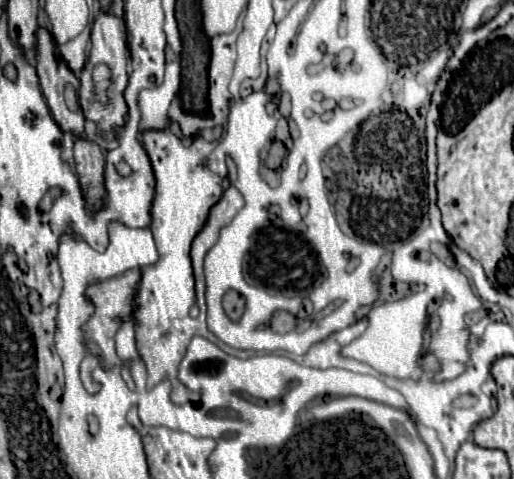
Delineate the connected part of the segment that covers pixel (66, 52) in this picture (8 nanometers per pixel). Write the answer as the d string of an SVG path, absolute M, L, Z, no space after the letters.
M91 25L85 27L75 39L67 41L65 45L59 45L59 53L63 55L63 59L67 61L67 65L79 73L85 65L85 59L87 59L87 47L89 47L89 33L91 33Z

